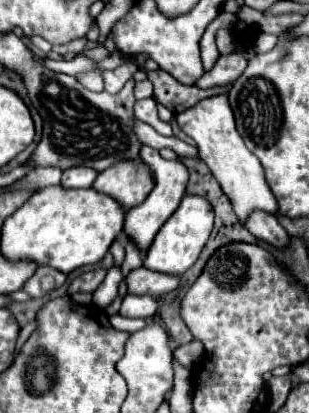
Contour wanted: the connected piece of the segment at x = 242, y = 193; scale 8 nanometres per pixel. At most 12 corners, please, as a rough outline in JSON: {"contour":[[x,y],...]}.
{"contour":[[226,94],[178,114],[242,224],[278,204]]}

